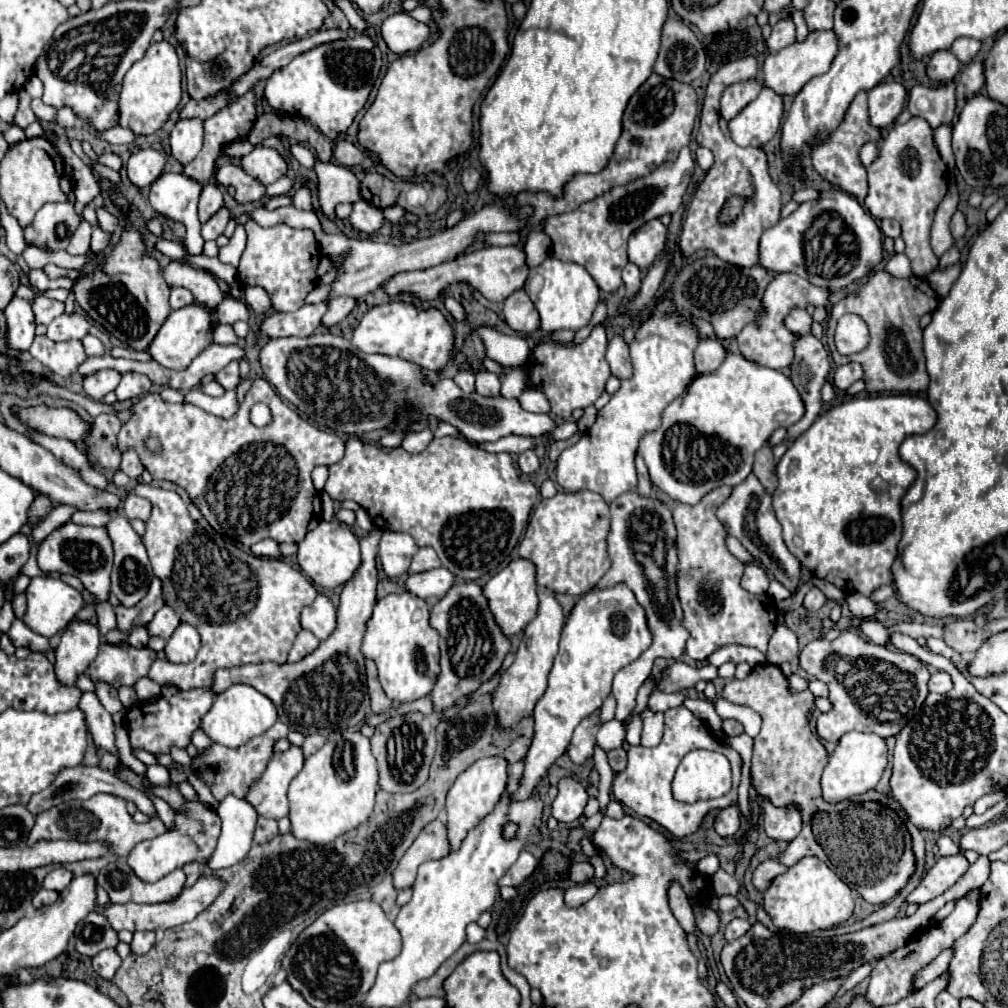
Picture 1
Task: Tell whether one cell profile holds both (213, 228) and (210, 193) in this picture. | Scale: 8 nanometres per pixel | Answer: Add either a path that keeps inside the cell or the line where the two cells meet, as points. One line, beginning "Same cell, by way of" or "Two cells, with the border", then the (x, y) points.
Two cells, with the border (201, 224), (208, 222), (220, 208), (225, 207)

